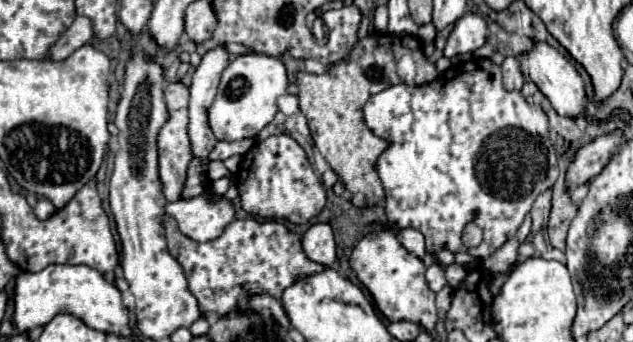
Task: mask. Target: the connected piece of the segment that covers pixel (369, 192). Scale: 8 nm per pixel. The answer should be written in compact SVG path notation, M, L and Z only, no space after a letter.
M372 34L362 38L350 58L342 60L340 64L330 66L324 74L308 74L302 72L296 78L298 84L298 98L300 98L300 112L306 116L308 126L312 130L314 142L320 154L326 158L330 168L338 174L344 188L352 194L352 204L358 208L376 206L384 198L384 188L376 172L376 160L386 150L386 142L372 134L366 126L362 108L372 94L378 94L394 84L400 82L396 74L396 64L400 56L414 54L416 60L416 84L430 84L436 80L438 72L434 64L428 64L422 46L416 38L410 40L396 40L390 34Z

